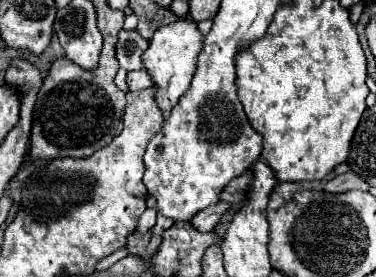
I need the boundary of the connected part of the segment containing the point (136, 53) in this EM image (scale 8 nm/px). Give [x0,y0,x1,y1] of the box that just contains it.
[116,29,148,71]

